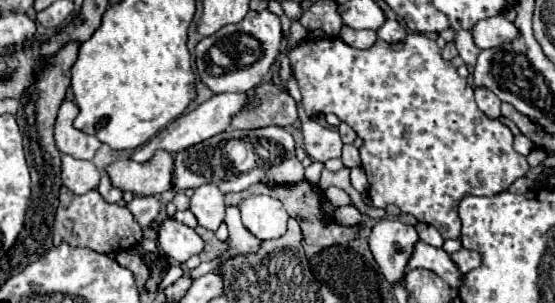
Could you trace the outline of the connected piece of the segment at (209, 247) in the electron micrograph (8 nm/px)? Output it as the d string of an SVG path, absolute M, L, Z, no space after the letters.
M196 226L196 232L204 241L204 249L200 254L200 260L214 260L218 256L222 256L228 250L228 240L216 240L216 236L212 231L209 231L202 226Z

